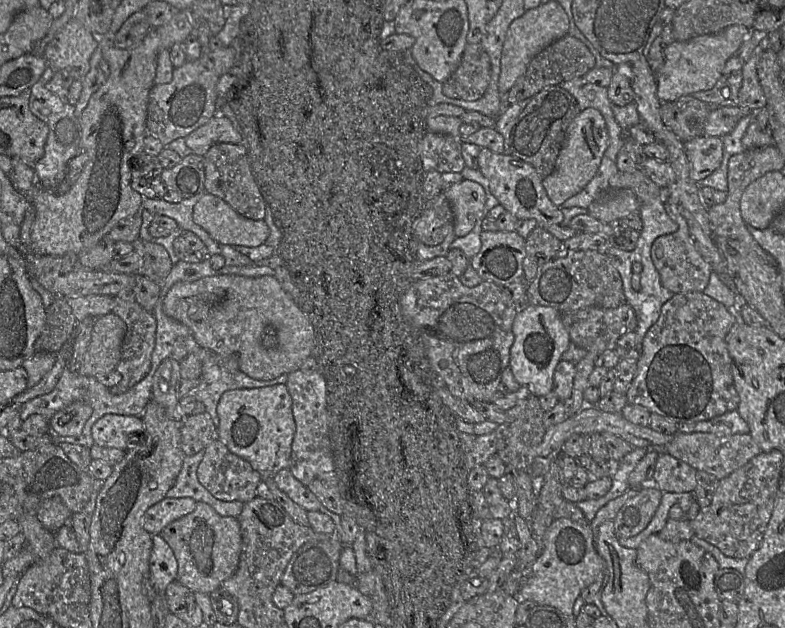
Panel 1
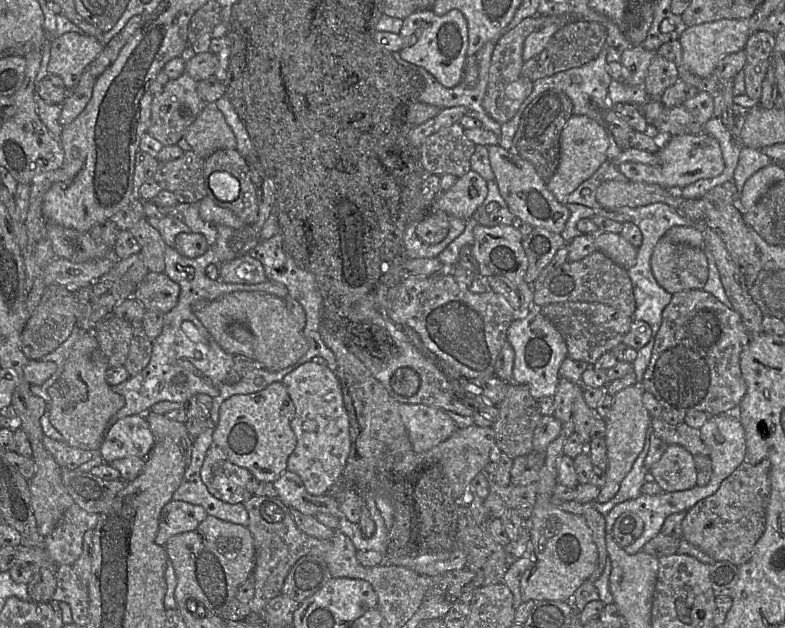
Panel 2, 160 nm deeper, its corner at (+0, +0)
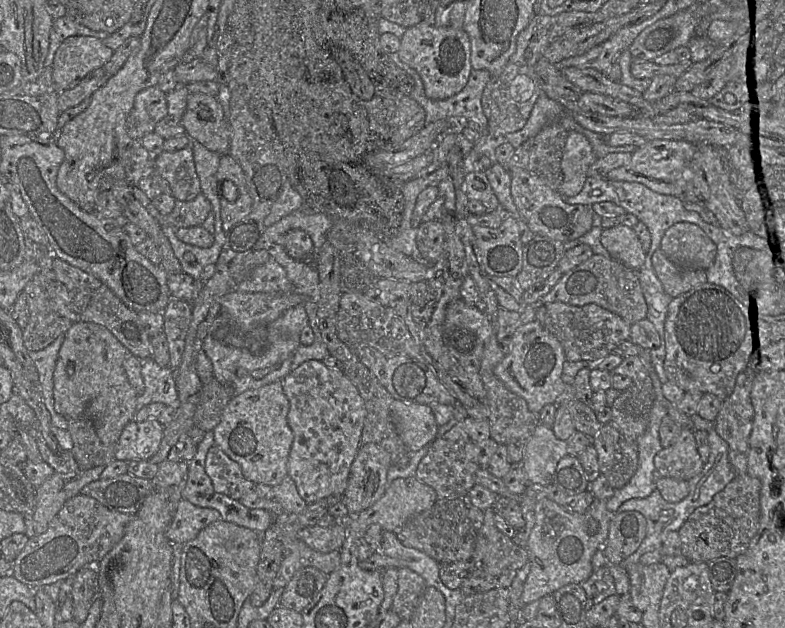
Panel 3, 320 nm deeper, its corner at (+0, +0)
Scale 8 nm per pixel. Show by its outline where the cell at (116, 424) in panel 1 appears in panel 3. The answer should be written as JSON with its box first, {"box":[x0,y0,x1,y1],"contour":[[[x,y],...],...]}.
{"box":[115,419,164,461],"contour":[[[134,419],[124,427],[119,437],[115,460],[148,461],[159,450],[163,433],[164,427],[157,419],[143,422]]]}

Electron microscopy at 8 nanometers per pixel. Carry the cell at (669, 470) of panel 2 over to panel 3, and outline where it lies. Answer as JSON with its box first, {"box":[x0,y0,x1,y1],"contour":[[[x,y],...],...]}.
{"box":[654,428,703,481],"contour":[[[682,428],[676,440],[654,457],[656,472],[677,480],[689,481],[702,471],[703,465],[692,428]]]}

